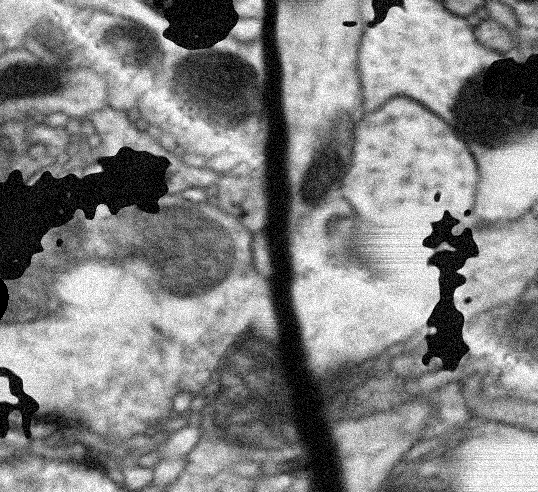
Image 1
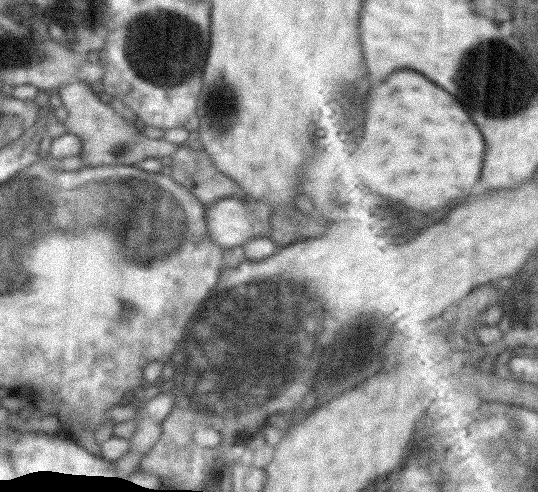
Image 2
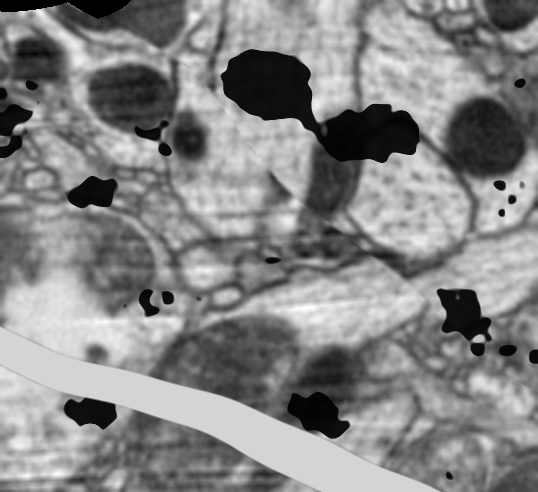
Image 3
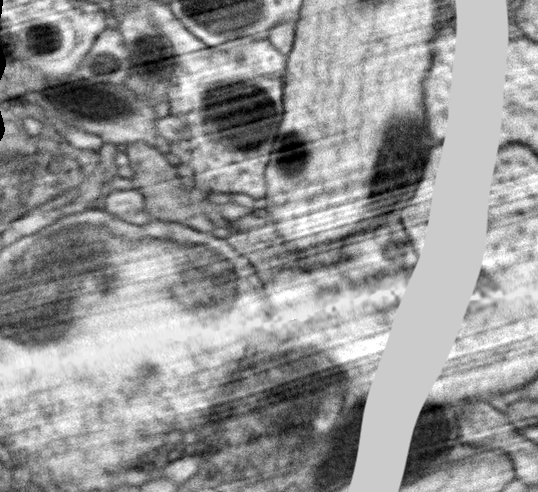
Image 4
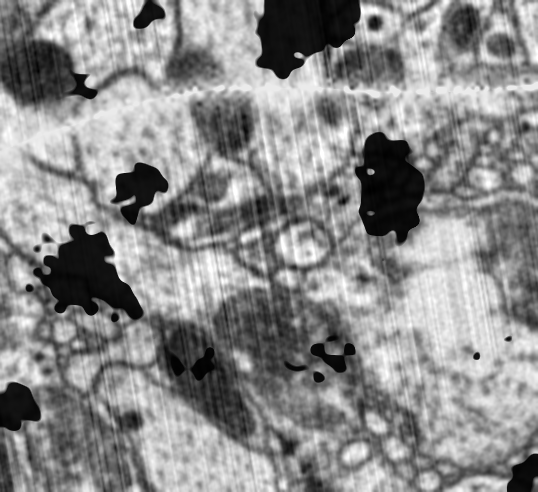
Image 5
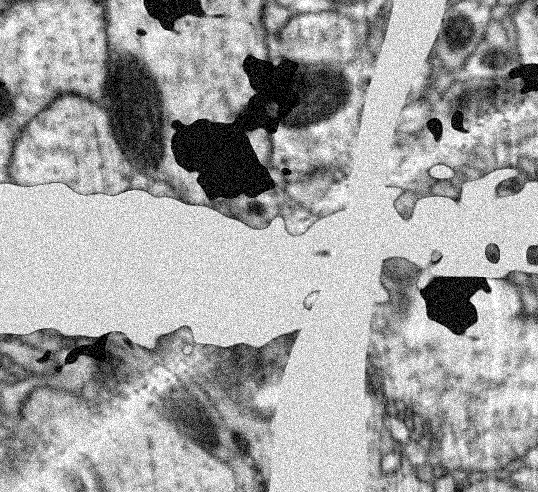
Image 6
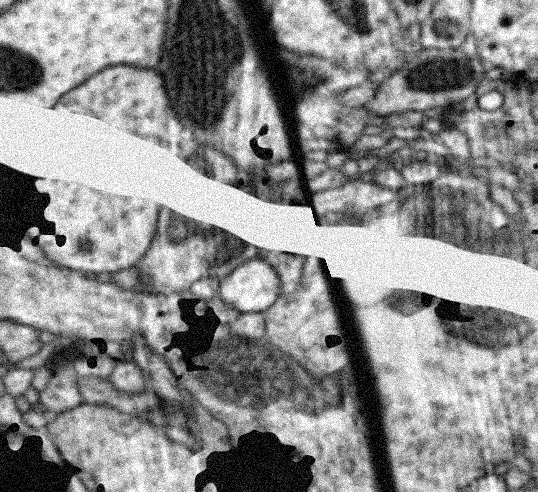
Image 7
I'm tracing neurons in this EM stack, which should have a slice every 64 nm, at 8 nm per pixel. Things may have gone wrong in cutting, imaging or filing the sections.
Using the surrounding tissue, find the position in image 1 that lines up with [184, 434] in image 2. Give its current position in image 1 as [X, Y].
[213, 465]

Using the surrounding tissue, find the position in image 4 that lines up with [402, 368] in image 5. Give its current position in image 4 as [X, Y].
[164, 408]

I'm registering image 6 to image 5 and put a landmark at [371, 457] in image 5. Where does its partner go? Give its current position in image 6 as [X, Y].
[400, 467]

